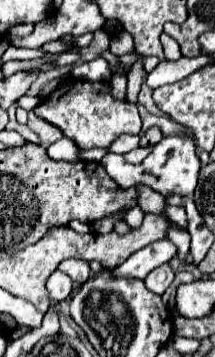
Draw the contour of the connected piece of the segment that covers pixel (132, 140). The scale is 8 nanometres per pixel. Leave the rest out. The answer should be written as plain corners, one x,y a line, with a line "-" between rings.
121,135
113,141
113,145
109,147
109,153
129,153
133,149
139,147
139,135

